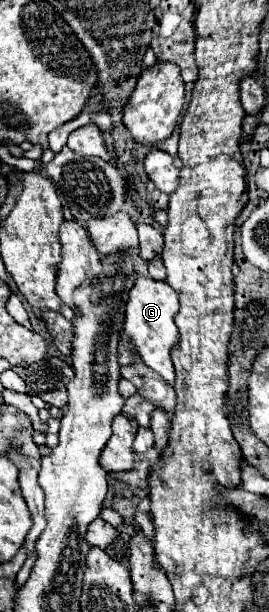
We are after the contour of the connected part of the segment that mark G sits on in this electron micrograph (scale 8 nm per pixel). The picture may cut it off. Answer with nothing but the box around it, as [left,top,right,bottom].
[121,276,179,384]

